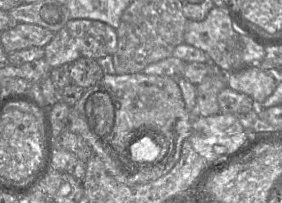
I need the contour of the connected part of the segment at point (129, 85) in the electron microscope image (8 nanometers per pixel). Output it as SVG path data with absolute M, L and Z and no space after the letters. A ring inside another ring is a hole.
M134 73L129 75L104 76L92 87L85 89L82 97L71 107L68 128L79 135L92 148L94 154L104 163L108 173L118 182L126 185L144 184L154 181L168 173L178 162L181 155L181 147L192 131L193 116L187 110L180 87L175 77L146 75ZM144 132L162 133L168 143L168 153L155 163L152 168L144 167L141 171L130 165L129 145Z

